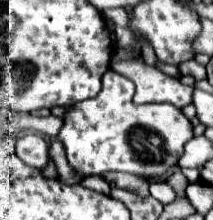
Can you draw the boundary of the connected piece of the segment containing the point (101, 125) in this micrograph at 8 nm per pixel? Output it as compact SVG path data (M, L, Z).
M113 69L103 75L103 89L97 97L75 103L63 117L59 139L65 145L69 165L83 175L125 171L143 177L159 177L173 169L183 147L193 139L191 121L175 105L135 105L131 81Z

